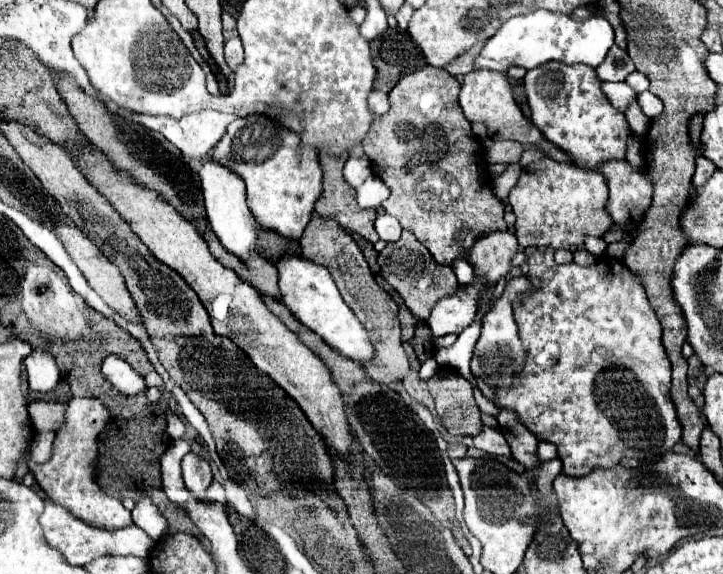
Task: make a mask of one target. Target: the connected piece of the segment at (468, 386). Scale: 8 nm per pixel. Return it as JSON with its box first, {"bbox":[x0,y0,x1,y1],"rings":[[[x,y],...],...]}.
{"bbox":[428,368,482,436],"rings":[[[440,368],[428,380],[440,424],[452,436],[476,436],[482,432],[482,412],[474,400],[474,386],[454,368]]]}

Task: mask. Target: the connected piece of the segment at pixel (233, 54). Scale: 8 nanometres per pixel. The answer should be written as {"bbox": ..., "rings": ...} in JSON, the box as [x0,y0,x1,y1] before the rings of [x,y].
{"bbox":[224,36,244,72],"rings":[[[238,36],[236,38],[230,38],[225,43],[224,54],[228,66],[235,72],[240,62],[244,60],[244,50],[242,50],[242,44],[240,44],[240,38]]]}

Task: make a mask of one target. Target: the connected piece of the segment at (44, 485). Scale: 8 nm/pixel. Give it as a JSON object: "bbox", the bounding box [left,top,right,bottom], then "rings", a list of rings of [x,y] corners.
{"bbox":[34,398,132,530],"rings":[[[70,398],[66,402],[64,426],[56,430],[54,456],[50,458],[50,462],[34,466],[34,478],[52,502],[64,506],[82,522],[102,530],[120,530],[132,524],[130,510],[126,510],[120,500],[110,498],[98,488],[90,466],[96,460],[96,438],[100,430],[104,430],[111,423],[111,418],[110,412],[100,404],[100,400]]]}

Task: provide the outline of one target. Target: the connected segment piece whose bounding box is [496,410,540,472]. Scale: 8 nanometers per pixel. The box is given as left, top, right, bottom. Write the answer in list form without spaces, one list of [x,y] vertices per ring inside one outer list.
[[[500,410],[500,414],[498,414],[496,420],[500,424],[500,430],[504,432],[504,438],[510,444],[510,450],[512,450],[514,460],[518,460],[526,468],[526,472],[538,470],[540,468],[540,460],[536,456],[538,438],[532,432],[528,432],[518,422],[518,418],[514,414],[510,414],[510,412]]]

